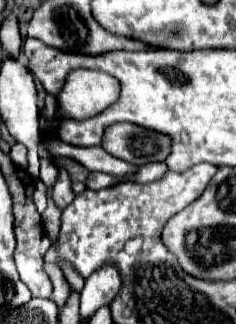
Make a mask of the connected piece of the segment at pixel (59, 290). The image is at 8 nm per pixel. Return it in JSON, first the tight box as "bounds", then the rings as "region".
{"bounds":[46,264,70,308],"region":[[[46,264],[46,274],[50,276],[52,280],[52,286],[54,286],[54,294],[52,294],[52,300],[58,304],[58,308],[64,308],[68,296],[70,296],[70,286],[64,278],[64,272],[60,268],[54,268],[52,264]]]}

